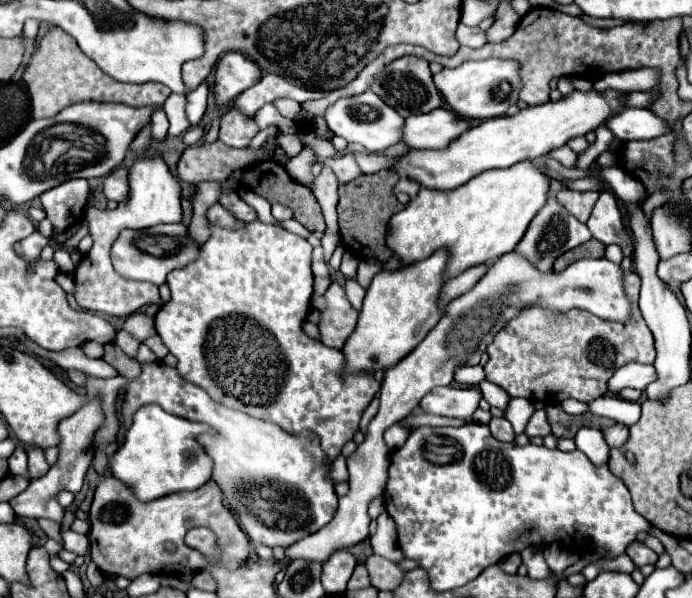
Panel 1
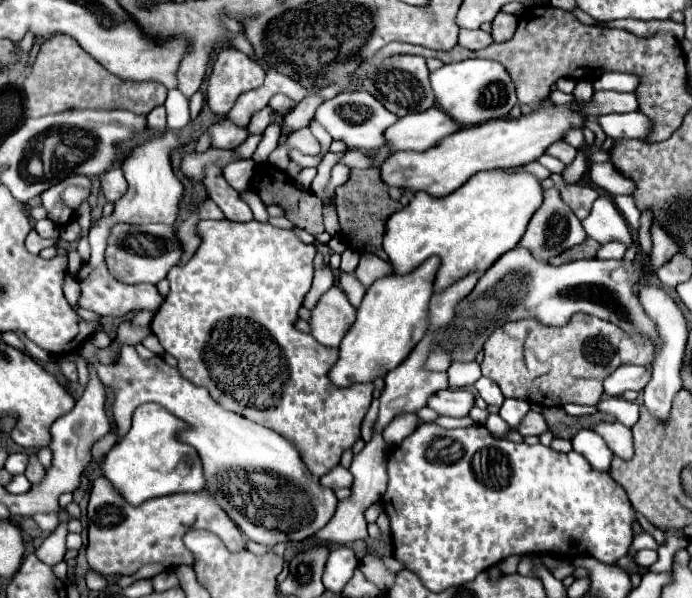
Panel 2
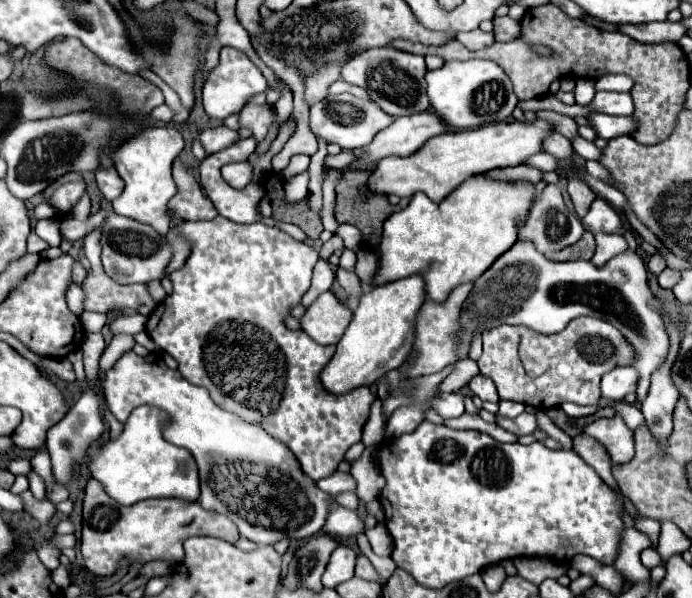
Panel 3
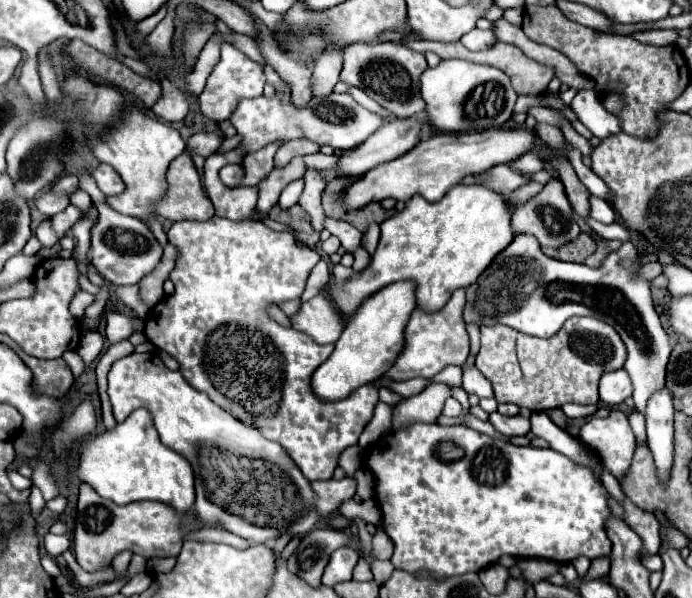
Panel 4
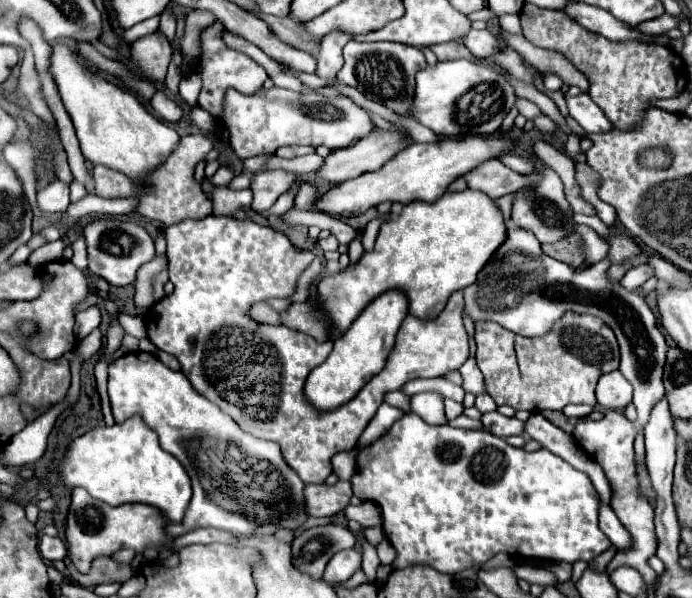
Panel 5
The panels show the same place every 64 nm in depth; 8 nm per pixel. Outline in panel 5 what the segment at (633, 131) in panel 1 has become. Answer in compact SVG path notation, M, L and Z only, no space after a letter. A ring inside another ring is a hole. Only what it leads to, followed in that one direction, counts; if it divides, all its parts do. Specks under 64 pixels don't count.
M582 92L574 98L566 98L568 102L568 110L570 116L588 132L588 134L596 134L596 132L608 132L614 128L614 124L606 118L606 114L602 112L602 108L592 102L590 94Z

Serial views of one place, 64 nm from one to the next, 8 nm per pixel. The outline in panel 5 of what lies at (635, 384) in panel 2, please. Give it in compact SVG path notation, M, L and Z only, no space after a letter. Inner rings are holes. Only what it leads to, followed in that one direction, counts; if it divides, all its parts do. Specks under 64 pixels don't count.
M618 370L608 372L598 380L596 398L606 410L624 410L632 402L632 384Z

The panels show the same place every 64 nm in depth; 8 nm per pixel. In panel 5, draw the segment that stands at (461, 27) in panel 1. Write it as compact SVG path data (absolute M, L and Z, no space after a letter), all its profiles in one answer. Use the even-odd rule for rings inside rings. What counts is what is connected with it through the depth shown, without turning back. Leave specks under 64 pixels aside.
M470 30L464 38L462 38L464 46L474 54L474 56L490 56L494 52L500 50L500 40L490 34L488 30Z

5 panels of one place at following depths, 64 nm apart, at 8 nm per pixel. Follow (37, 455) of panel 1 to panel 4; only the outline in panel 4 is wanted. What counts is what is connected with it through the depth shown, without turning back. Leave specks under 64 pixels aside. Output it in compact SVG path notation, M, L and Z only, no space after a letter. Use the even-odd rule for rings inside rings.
M32 486L30 490L32 490L32 494L30 494L30 510L32 510L32 516L38 516L40 510L44 508L46 500L42 498L42 492L40 492L38 486Z

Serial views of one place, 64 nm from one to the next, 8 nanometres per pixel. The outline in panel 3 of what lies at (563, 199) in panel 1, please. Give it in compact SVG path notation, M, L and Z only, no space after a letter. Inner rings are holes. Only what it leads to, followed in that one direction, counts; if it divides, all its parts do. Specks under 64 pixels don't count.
M572 176L572 182L570 182L570 188L566 188L572 204L574 204L574 210L578 214L578 218L584 218L588 214L588 208L592 204L592 200L596 198L596 194L590 190L588 184L584 184L580 178Z

